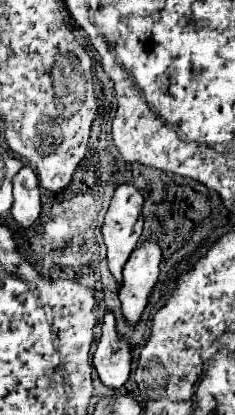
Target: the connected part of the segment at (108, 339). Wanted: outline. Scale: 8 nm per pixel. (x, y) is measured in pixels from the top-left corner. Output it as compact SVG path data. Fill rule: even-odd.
M106 312L102 336L94 354L94 368L106 386L120 390L130 376L130 362L130 344L118 334L114 312Z

